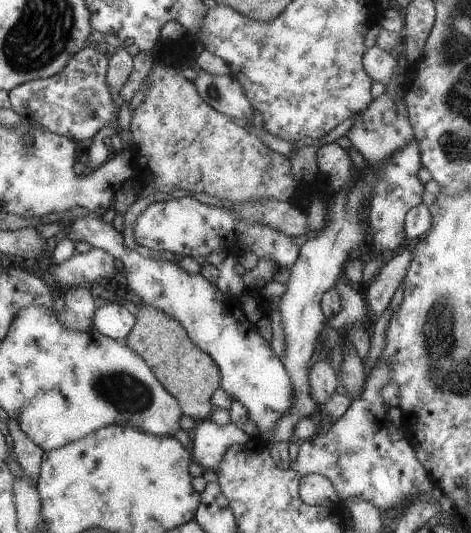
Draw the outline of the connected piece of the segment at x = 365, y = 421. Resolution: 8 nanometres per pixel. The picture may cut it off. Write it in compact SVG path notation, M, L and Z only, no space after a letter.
M378 357L364 381L360 396L351 400L348 409L334 420L325 434L316 433L299 442L299 450L296 458L290 462L289 469L299 477L308 473L325 476L332 482L332 488L340 500L362 498L380 511L404 506L421 493L432 491L433 484L407 439L403 437L390 442L388 438L386 415L382 408L384 402L380 396L380 388L388 383L390 370L386 362Z

